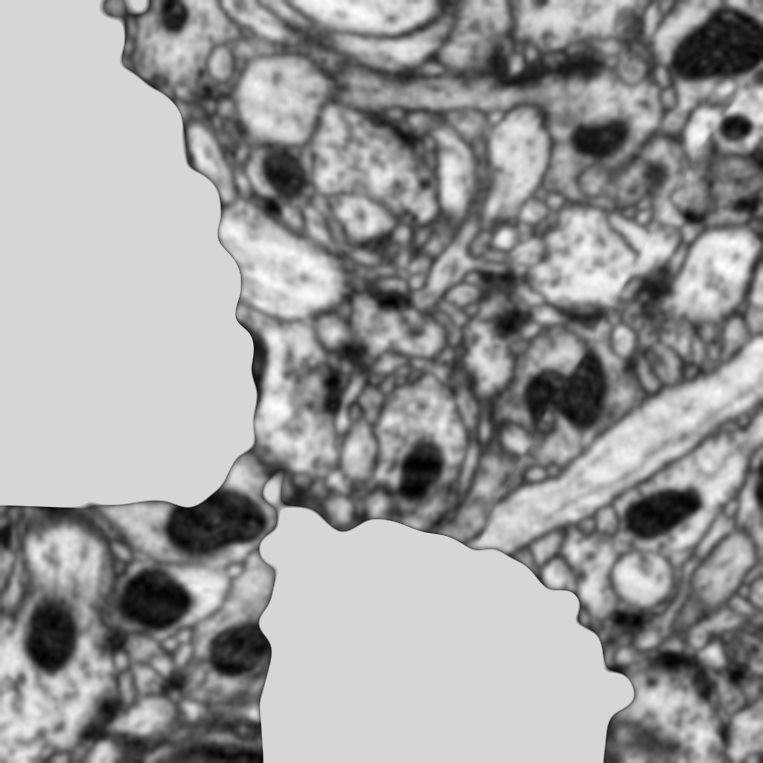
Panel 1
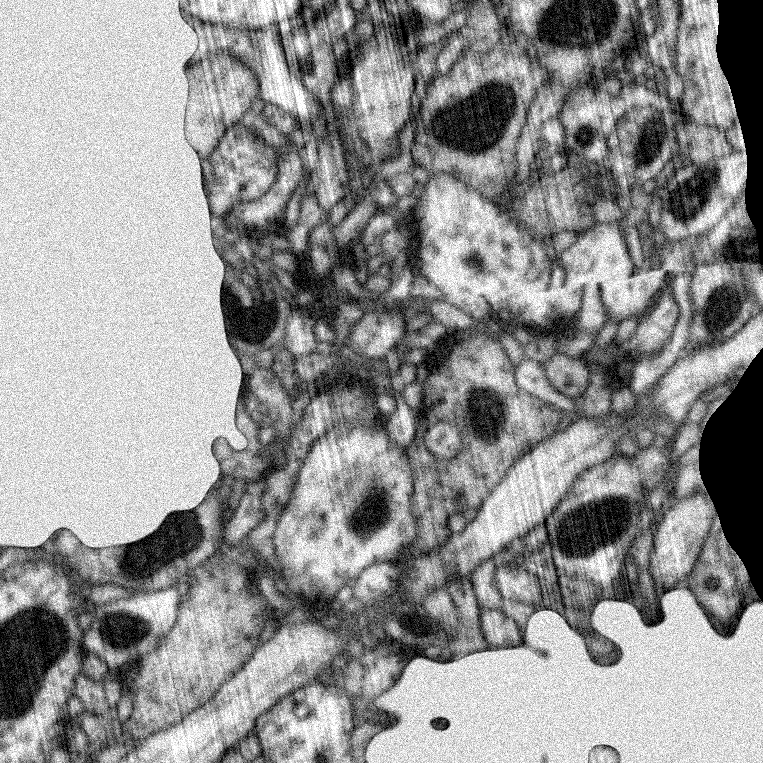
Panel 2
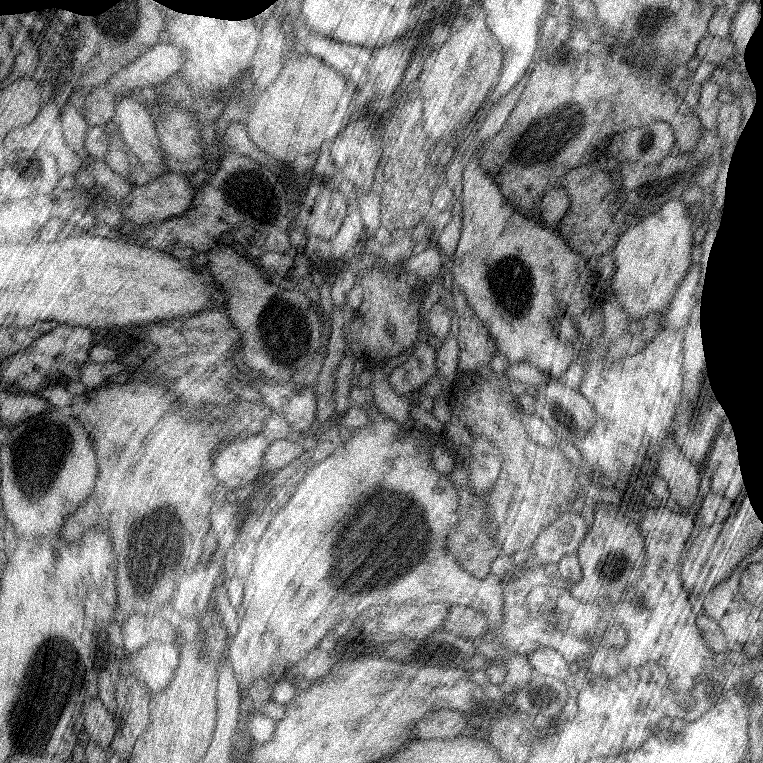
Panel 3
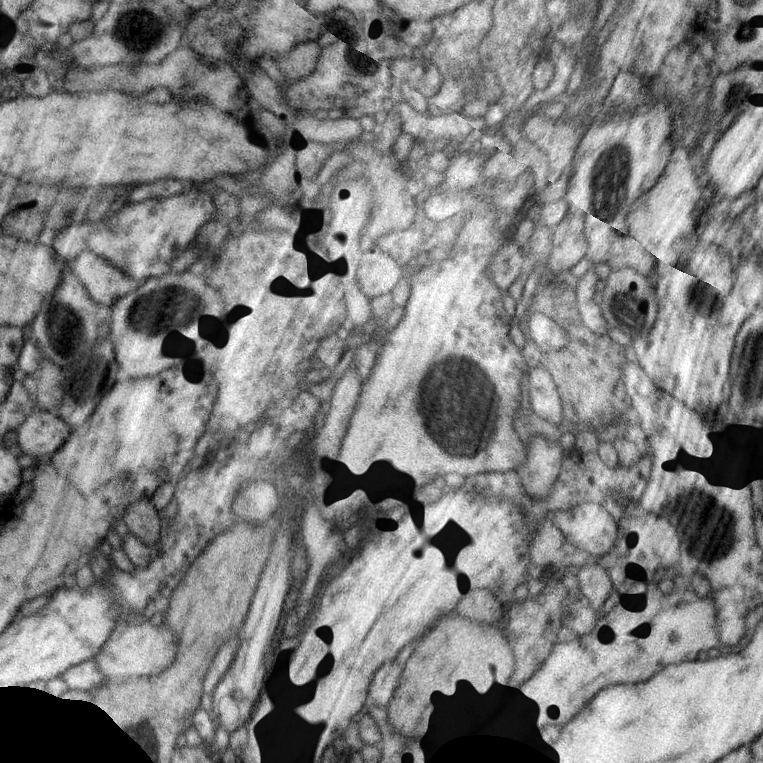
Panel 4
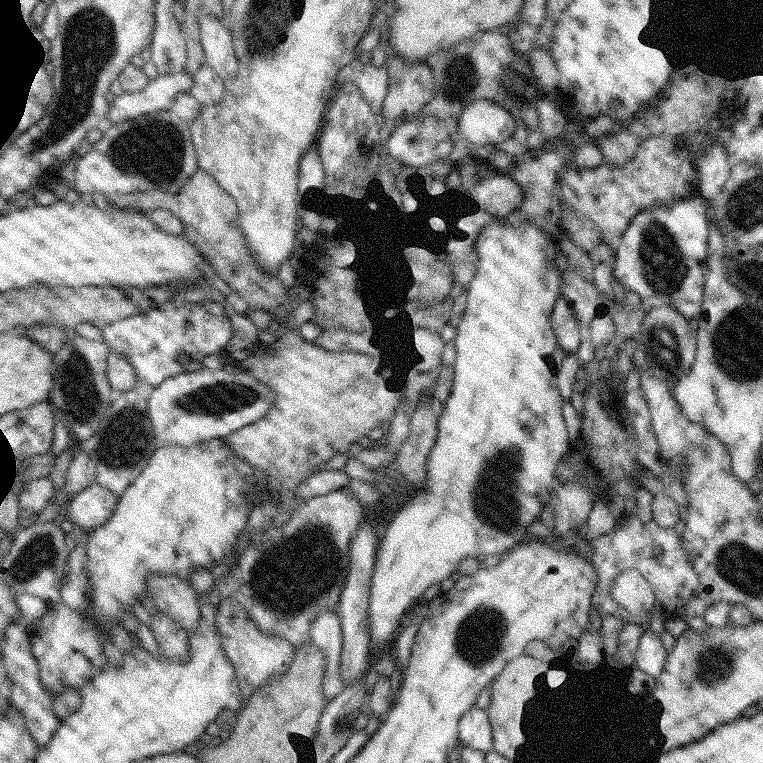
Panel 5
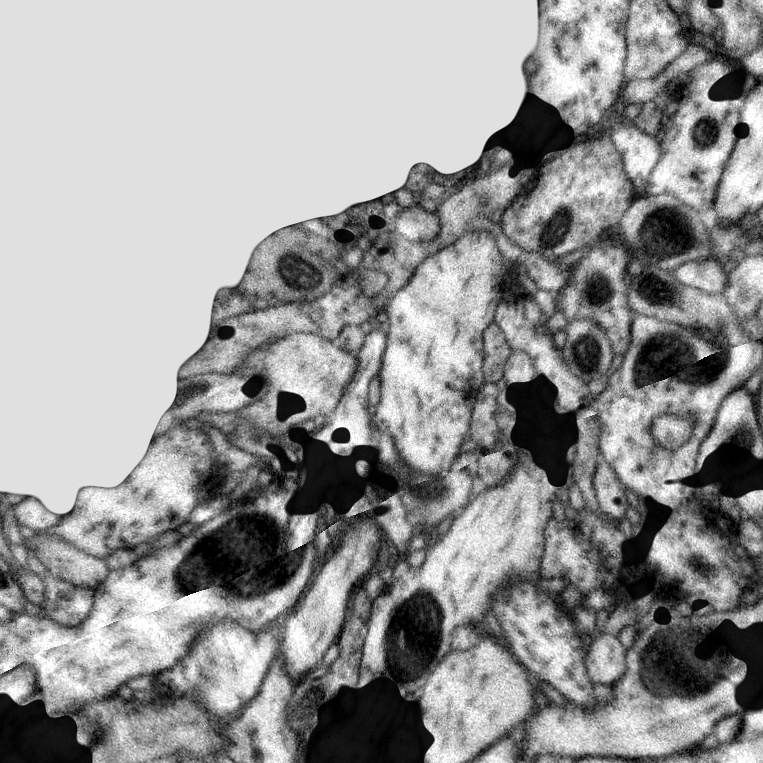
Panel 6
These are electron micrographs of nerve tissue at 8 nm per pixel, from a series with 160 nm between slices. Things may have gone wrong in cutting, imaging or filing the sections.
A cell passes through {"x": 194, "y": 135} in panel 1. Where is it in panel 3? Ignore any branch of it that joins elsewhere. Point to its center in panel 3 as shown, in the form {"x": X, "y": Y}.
{"x": 138, "y": 129}

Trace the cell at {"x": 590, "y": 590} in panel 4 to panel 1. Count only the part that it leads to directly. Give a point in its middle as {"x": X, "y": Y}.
{"x": 558, "y": 582}

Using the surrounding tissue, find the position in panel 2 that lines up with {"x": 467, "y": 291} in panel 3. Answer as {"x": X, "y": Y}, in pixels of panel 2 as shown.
{"x": 426, "y": 262}

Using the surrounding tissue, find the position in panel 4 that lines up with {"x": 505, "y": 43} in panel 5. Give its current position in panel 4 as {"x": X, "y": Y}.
{"x": 500, "y": 1}

